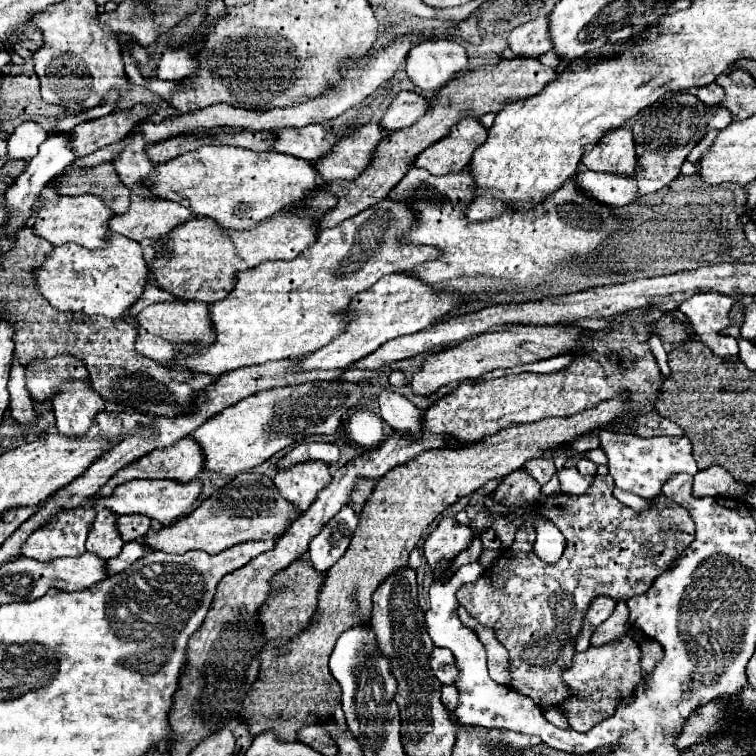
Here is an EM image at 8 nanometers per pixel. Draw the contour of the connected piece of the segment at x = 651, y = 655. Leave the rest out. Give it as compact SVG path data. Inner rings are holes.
M644 640L644 642L640 642L640 648L642 648L640 666L646 674L650 674L654 670L654 666L662 660L662 646L654 640Z

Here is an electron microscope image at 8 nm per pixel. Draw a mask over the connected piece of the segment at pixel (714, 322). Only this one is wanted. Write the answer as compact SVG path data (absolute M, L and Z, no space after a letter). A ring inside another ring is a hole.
M706 292L706 294L692 296L690 300L684 300L678 306L678 310L688 316L698 338L706 338L706 336L718 334L720 330L730 326L728 312L734 302L736 302L736 298L722 296L716 292Z

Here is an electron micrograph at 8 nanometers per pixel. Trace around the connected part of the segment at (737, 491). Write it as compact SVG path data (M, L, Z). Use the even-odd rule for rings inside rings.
M712 466L708 470L700 470L694 476L692 484L692 496L704 498L704 496L744 496L748 488L744 488L740 482L736 482L724 468Z

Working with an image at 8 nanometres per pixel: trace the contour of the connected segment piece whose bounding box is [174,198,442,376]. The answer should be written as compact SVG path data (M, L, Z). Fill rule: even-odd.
M386 198L370 206L366 212L360 212L334 228L322 230L318 234L316 244L304 250L304 254L300 254L298 258L270 260L258 264L256 268L238 272L234 290L210 308L210 318L216 330L216 342L210 348L198 352L190 346L182 348L184 356L180 356L174 368L220 376L236 368L264 364L268 360L298 358L312 354L314 350L320 350L322 346L326 346L326 342L332 342L332 338L342 334L342 312L346 312L346 306L350 304L350 298L354 298L354 294L368 290L378 282L378 278L386 274L408 272L422 262L436 260L442 254L434 246L414 246L404 242L404 236L414 228L414 224L416 212L410 208L408 202Z

